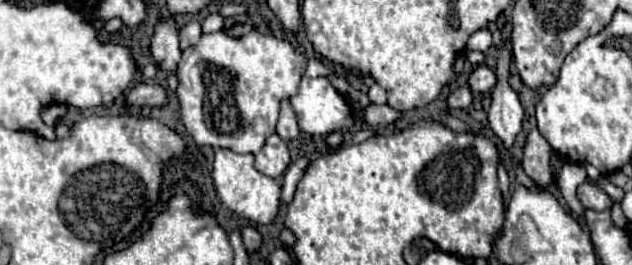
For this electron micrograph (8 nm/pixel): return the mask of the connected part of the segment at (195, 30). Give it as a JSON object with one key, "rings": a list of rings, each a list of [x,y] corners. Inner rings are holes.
{"rings":[[[197,19],[189,21],[181,31],[179,31],[179,41],[181,41],[181,49],[187,49],[191,45],[197,45],[201,37],[201,23]]]}

